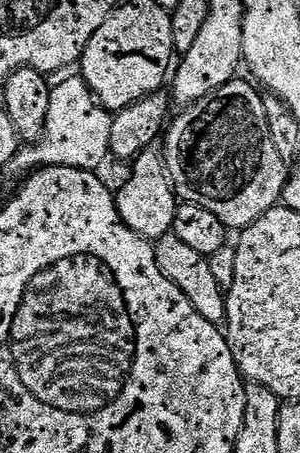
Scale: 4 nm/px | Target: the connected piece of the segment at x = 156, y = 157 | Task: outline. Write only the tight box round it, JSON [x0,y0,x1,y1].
[115,148,179,240]

